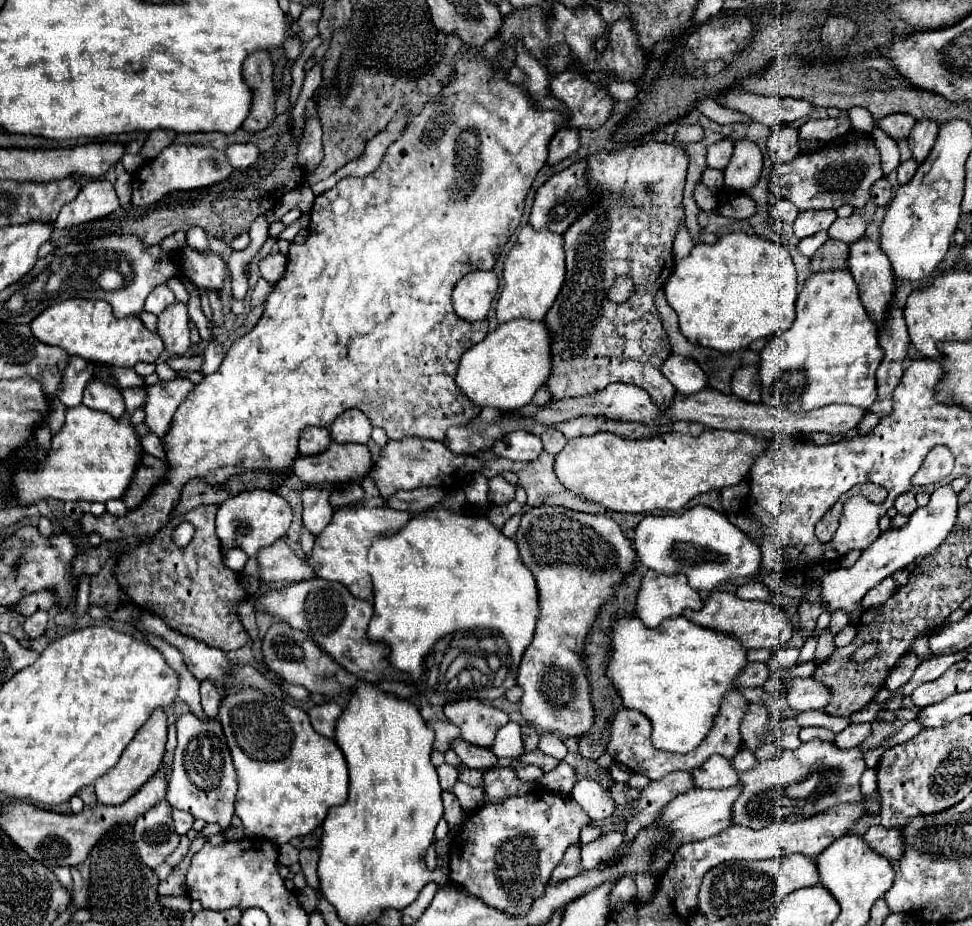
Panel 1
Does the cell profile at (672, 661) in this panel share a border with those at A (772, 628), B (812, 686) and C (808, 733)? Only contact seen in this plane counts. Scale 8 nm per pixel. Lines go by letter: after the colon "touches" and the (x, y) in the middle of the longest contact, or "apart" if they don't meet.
A: touches (717, 630)
B: apart
C: apart

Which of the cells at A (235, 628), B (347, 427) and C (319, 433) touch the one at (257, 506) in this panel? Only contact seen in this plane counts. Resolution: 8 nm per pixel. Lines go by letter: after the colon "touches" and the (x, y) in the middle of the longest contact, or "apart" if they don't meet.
A: touches (216, 531)
B: apart
C: apart

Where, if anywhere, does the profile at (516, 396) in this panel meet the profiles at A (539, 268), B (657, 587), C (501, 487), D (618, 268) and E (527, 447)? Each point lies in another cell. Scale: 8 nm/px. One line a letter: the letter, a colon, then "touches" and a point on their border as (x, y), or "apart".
A: touches (521, 319)
B: apart
C: apart
D: touches (549, 350)
E: apart

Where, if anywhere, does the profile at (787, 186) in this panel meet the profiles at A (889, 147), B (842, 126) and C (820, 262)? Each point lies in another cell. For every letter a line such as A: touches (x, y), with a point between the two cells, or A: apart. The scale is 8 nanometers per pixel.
A: touches (879, 154)
B: touches (836, 139)
C: apart

